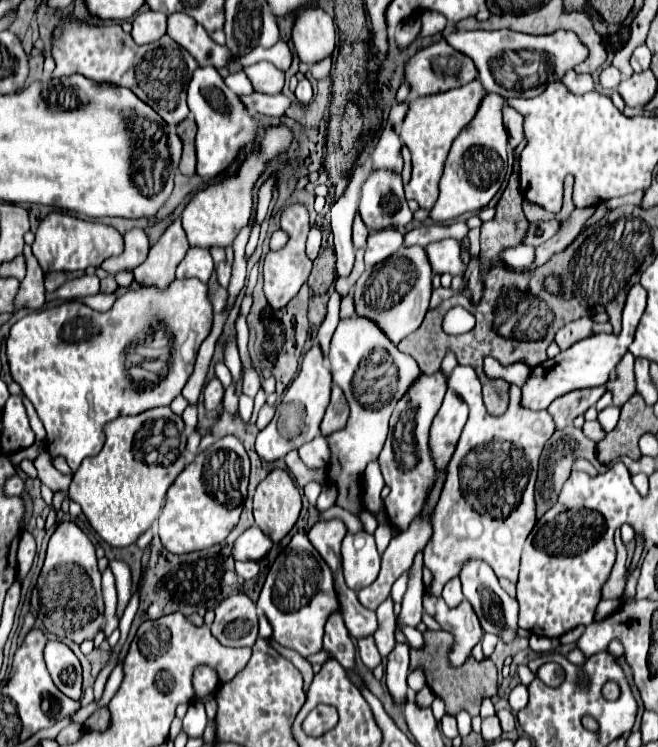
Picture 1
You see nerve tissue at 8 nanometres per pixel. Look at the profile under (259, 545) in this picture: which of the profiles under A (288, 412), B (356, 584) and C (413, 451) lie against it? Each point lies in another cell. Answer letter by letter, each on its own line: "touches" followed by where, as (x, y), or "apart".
A: apart
B: apart
C: apart

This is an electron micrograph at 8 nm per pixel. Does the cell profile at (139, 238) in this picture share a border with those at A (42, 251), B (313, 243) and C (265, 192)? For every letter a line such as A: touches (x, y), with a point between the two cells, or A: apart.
A: touches (116, 255)
B: apart
C: apart

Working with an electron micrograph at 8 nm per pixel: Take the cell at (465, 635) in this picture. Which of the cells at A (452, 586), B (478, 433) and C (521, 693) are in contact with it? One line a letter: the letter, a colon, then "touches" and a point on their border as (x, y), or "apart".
A: touches (447, 604)
B: touches (433, 594)
C: apart

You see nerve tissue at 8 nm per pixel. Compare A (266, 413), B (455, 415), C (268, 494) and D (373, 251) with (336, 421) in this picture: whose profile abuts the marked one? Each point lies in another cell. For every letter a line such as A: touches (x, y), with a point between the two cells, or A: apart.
A: apart
B: apart
C: apart
D: apart

